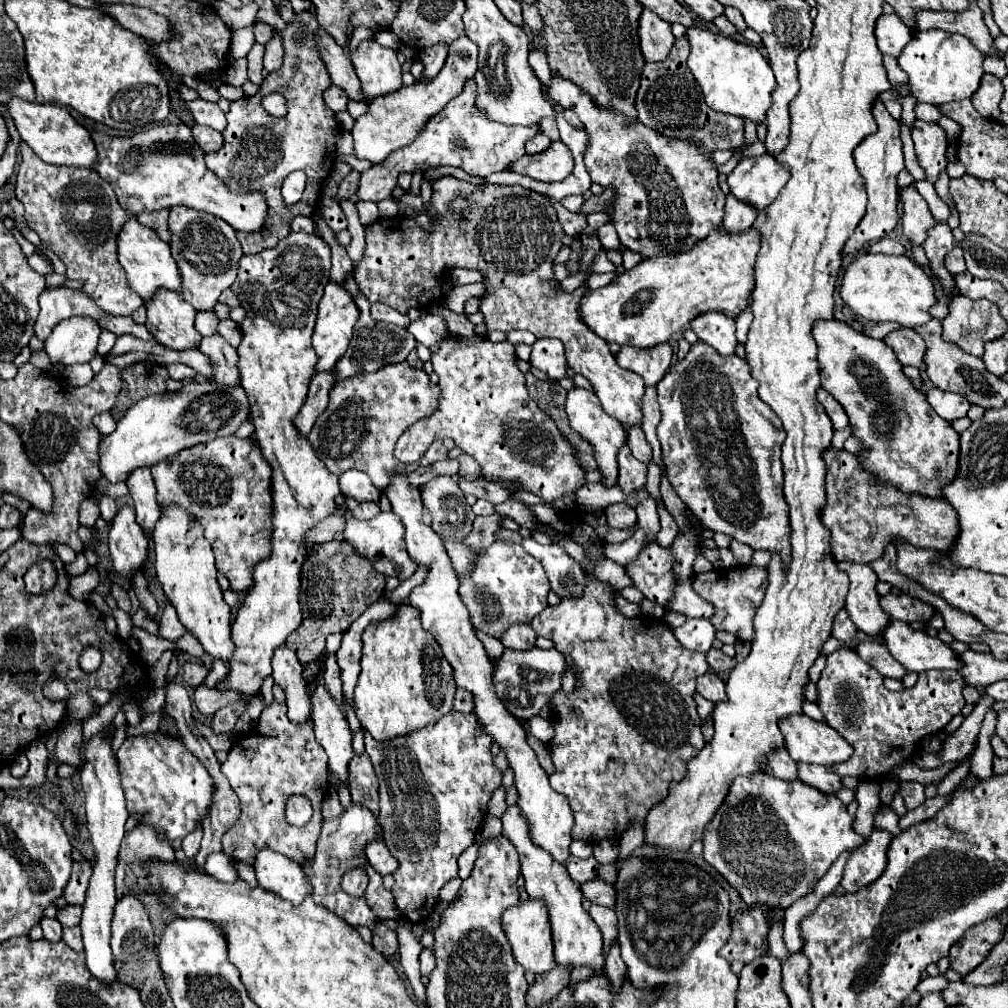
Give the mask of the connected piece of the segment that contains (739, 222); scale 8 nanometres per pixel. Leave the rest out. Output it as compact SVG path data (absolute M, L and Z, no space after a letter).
M728 195L728 201L726 201L726 215L724 215L724 231L726 233L744 233L746 229L752 227L756 219L756 211L754 207L748 207L746 203L734 199L734 195Z

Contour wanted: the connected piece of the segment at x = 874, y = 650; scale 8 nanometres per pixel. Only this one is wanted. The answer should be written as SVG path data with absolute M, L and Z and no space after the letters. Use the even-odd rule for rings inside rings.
M860 643L858 645L858 655L866 663L870 663L874 669L878 669L884 677L902 679L908 673L900 663L894 663L894 659L890 659L890 651L886 651L886 645L882 645L882 643L876 643L876 647Z

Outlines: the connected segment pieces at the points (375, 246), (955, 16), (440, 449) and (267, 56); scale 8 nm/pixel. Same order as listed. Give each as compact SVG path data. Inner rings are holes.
M452 175L440 177L434 183L434 193L432 193L432 205L438 209L440 213L440 221L434 221L434 233L426 233L422 231L414 219L408 217L394 217L394 219L378 219L372 225L366 225L366 249L364 249L364 257L362 261L354 263L352 269L352 277L360 289L362 295L366 295L366 299L370 303L386 303L392 309L406 313L410 307L414 309L422 309L426 305L432 303L434 299L442 297L442 283L438 281L438 277L452 267L466 267L466 269L478 269L484 273L484 285L488 289L488 293L482 297L480 303L480 313L484 315L486 321L486 329L488 331L512 331L512 329L526 329L530 333L534 333L536 337L556 337L564 343L566 347L566 361L568 365L584 375L592 387L594 393L598 395L604 411L618 419L624 429L630 429L634 425L640 425L642 421L642 395L644 395L644 381L640 375L626 371L622 367L618 367L614 355L608 349L608 343L604 339L600 339L594 331L590 331L580 315L578 315L578 303L582 301L584 295L584 287L576 289L574 293L564 293L560 291L560 287L552 281L552 261L558 255L558 251L562 249L562 227L558 223L556 217L556 209L552 207L550 199L536 193L536 191L528 191L524 187L512 185L472 185L466 181L460 181ZM456 197L468 197L470 209L460 217L456 215L448 203Z
M972 3L962 13L936 13L936 11L920 11L916 15L916 25L920 31L942 29L950 33L966 35L984 55L988 57L1004 57L994 49L988 27L982 21L982 11L976 3Z
M436 439L430 447L428 447L428 451L426 451L426 455L420 459L420 465L432 465L434 461L440 461L440 459L446 459L446 447L442 445L442 441L440 439Z
M274 33L272 41L266 45L266 53L264 53L264 69L270 73L274 69L278 69L278 65L282 63L282 55L284 55L284 49L282 49L282 41L278 39L278 33Z

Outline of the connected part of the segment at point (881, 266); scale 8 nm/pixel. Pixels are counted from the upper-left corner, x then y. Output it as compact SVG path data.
M858 255L844 269L840 297L856 315L868 321L898 321L902 327L916 327L928 323L928 309L936 303L932 279L908 255Z

